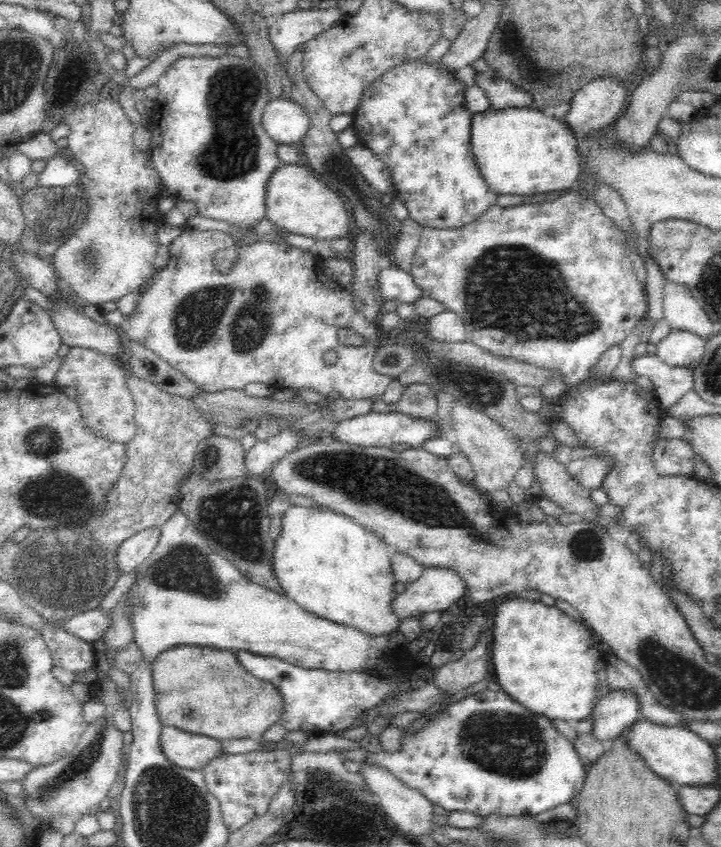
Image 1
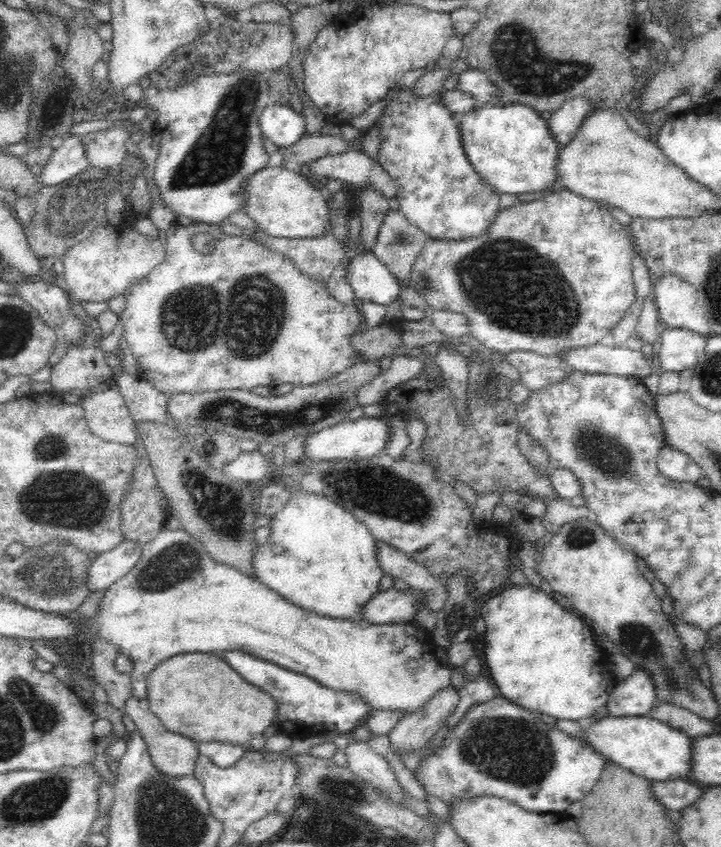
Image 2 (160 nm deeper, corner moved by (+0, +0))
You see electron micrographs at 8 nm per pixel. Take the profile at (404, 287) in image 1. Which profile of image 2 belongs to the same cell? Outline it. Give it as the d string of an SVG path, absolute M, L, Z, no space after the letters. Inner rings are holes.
M372 252L360 253L348 260L345 278L357 304L368 301L388 306L398 298L396 277Z

